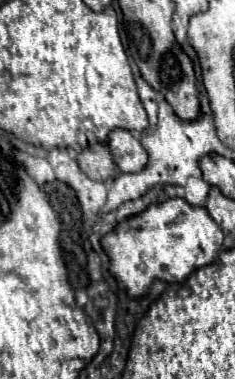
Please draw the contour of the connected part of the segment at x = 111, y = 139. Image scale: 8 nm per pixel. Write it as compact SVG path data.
M112 129L108 135L108 149L112 159L122 173L138 173L146 165L146 149L126 129Z

